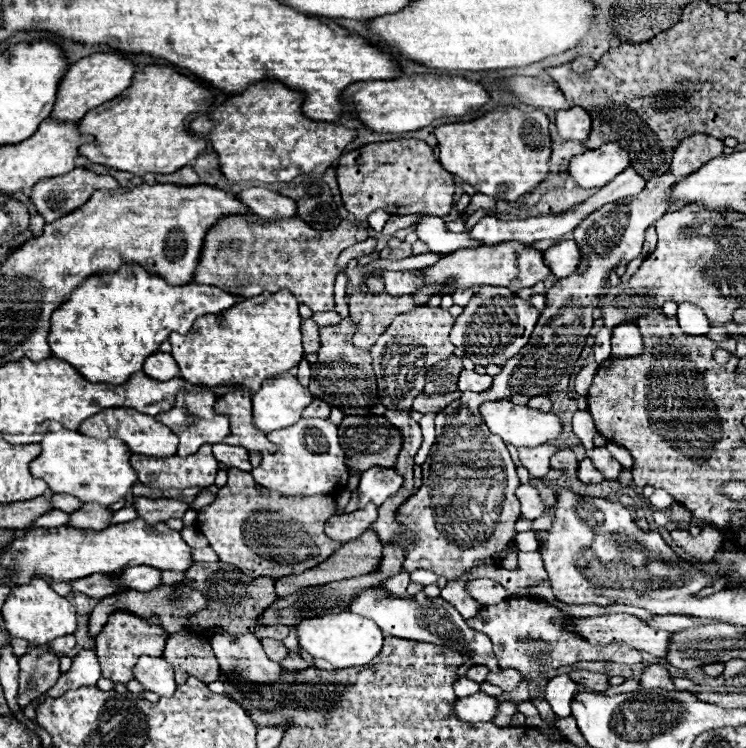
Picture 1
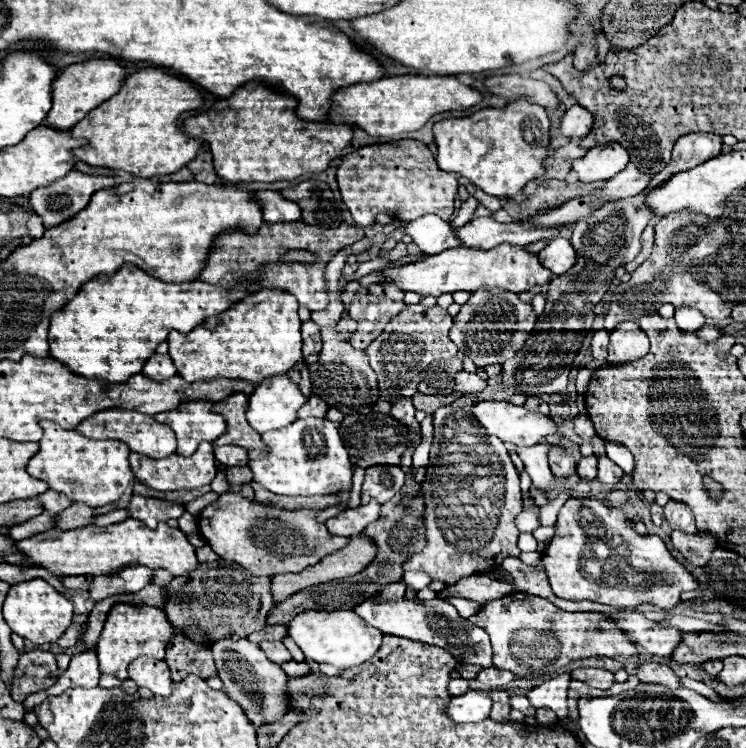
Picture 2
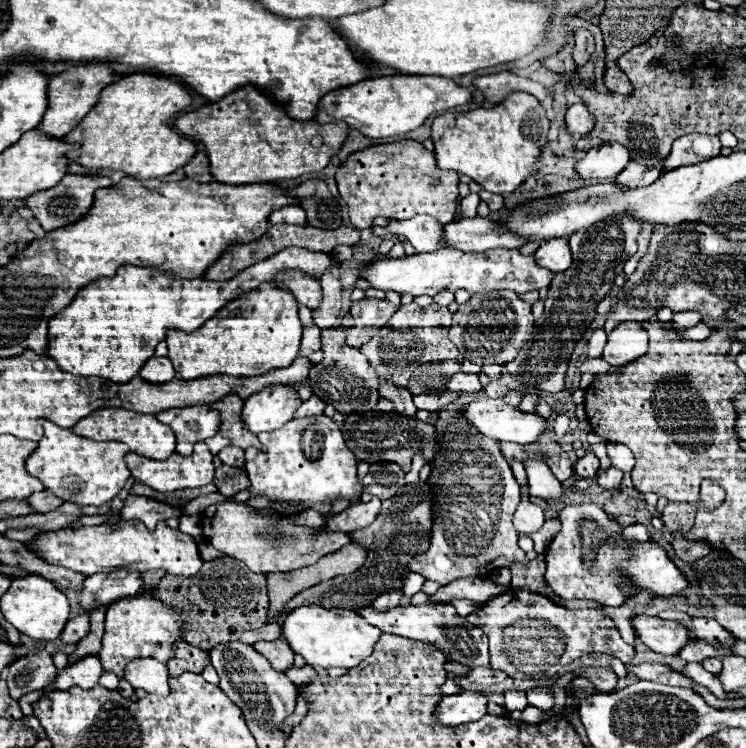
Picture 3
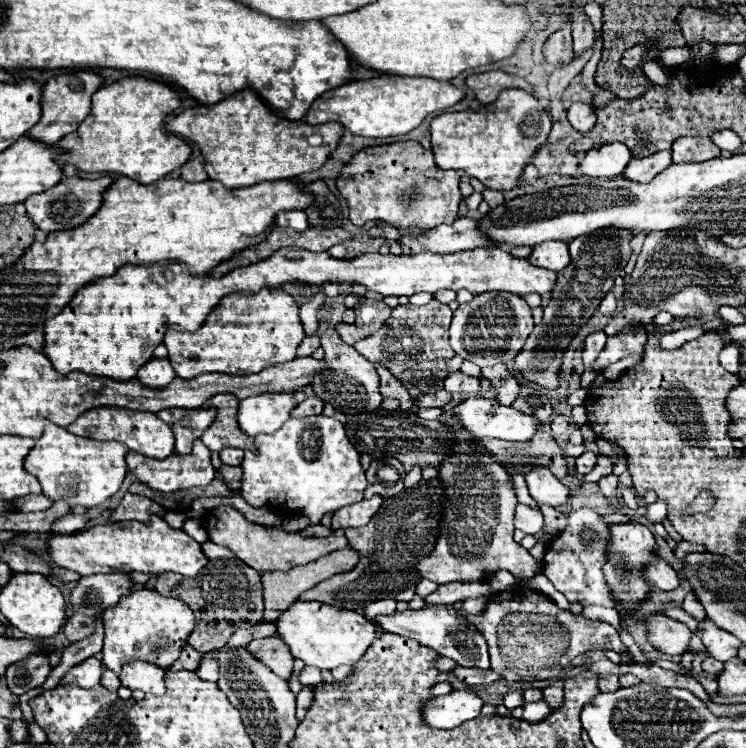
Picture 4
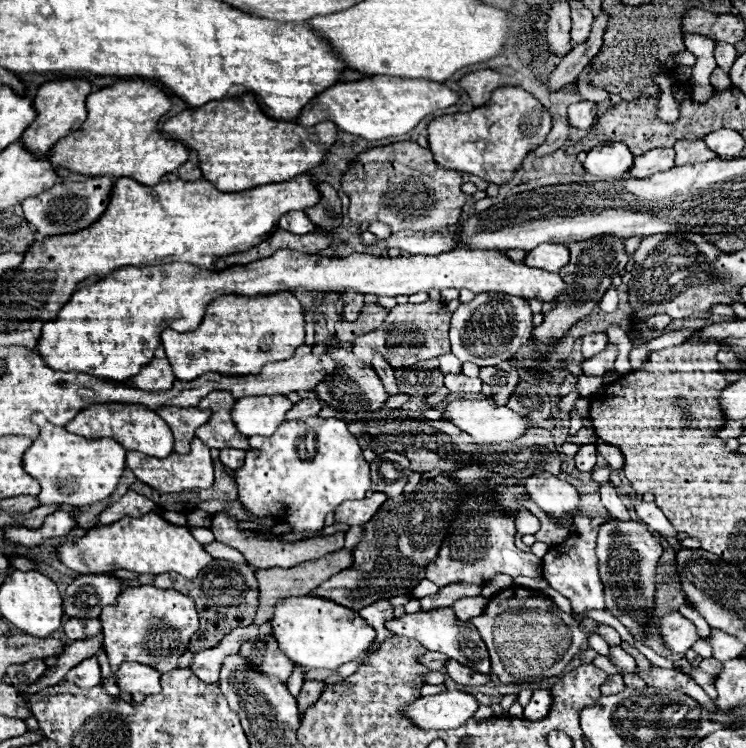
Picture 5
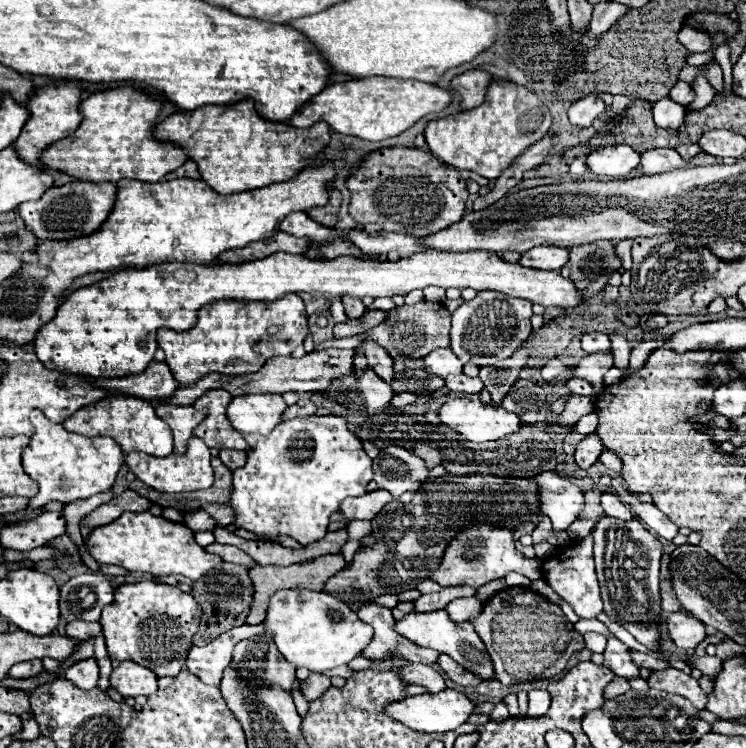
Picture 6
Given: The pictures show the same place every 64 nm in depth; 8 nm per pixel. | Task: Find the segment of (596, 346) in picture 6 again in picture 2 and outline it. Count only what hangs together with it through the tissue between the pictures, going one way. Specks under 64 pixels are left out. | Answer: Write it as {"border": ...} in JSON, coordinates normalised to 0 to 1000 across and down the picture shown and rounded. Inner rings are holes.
{"border":[[[799,441],[794,452],[794,476],[799,481],[810,481],[815,468],[815,444],[812,441]]]}

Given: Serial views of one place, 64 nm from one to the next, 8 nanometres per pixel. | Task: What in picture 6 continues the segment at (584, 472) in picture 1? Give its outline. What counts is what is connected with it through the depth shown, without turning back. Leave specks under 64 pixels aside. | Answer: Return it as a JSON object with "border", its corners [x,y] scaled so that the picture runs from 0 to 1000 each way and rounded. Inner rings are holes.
{"border":[[[796,578],[786,580],[786,586],[780,591],[775,591],[775,596],[772,596],[772,607],[769,607],[772,620],[777,626],[788,626],[788,623],[799,620],[804,607],[807,607],[807,602],[810,602],[810,596],[807,596],[804,586],[799,586]]]}

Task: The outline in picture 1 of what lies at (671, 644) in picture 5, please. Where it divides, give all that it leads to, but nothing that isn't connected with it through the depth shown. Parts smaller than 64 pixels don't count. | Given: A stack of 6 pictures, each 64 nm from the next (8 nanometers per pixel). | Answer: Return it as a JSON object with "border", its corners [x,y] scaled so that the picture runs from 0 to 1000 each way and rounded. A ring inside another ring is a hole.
{"border":[[[847,821],[772,826],[767,832],[767,840],[788,858],[804,858],[804,861],[834,858],[853,869],[871,872],[879,880],[890,880],[895,874],[895,864],[901,856],[898,845],[874,840],[863,834],[863,829]]]}

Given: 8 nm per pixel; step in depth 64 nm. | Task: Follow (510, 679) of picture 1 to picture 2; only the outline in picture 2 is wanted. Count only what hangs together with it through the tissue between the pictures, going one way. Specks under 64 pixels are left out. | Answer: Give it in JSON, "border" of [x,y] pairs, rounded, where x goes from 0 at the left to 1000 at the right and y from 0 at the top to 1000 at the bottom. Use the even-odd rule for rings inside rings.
{"border":[[[646,893],[638,901],[638,909],[646,912],[654,920],[681,920],[681,912],[689,909],[689,901],[684,901],[681,896],[665,896],[665,893]]]}

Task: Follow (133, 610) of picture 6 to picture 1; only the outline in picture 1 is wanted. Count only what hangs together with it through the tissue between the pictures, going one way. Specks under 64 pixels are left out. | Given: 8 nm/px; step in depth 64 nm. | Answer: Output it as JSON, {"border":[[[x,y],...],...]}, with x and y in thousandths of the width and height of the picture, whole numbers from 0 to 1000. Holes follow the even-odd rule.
{"border":[[[158,816],[155,821],[150,821],[150,826],[142,832],[142,837],[137,840],[137,845],[129,850],[129,874],[131,874],[131,885],[137,890],[137,904],[147,906],[158,914],[169,914],[174,912],[177,904],[177,890],[180,885],[198,874],[198,877],[217,877],[220,872],[220,861],[223,861],[223,848],[220,842],[214,842],[212,826],[182,826],[180,821],[172,821],[169,816]]]}

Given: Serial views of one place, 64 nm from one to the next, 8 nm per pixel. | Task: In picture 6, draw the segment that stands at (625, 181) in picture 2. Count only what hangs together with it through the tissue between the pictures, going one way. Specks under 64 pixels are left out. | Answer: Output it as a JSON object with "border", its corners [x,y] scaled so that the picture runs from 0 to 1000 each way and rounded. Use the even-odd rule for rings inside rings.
{"border":[[[882,198],[882,201],[869,201],[861,206],[858,222],[855,227],[861,227],[863,233],[885,233],[885,230],[895,230],[895,227],[906,227],[906,225],[930,225],[930,222],[941,222],[941,219],[960,219],[962,211],[954,211],[949,206],[936,206],[930,214],[914,214],[914,209],[906,201],[898,198]]]}

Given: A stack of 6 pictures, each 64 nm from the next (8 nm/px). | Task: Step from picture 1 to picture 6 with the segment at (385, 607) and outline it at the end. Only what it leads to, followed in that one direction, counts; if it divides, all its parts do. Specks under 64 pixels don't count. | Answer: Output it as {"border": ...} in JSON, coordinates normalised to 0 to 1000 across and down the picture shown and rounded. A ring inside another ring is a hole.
{"border":[[[582,816],[576,821],[547,821],[544,826],[534,829],[528,834],[528,842],[539,850],[544,850],[547,856],[568,864],[568,866],[579,866],[579,869],[587,869],[587,872],[595,872],[601,874],[606,882],[611,882],[619,893],[625,893],[627,898],[643,904],[646,909],[660,909],[662,906],[662,890],[660,890],[660,882],[646,861],[646,856],[641,853],[635,837],[630,832],[606,832],[598,821],[598,816]]]}

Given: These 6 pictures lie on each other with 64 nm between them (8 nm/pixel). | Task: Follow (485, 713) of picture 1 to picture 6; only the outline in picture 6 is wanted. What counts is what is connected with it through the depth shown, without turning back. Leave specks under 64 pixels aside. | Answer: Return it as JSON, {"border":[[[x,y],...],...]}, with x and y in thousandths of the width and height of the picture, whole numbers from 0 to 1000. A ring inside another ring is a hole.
{"border":[[[595,922],[590,928],[558,928],[558,930],[544,930],[539,936],[523,939],[515,947],[515,955],[560,979],[603,979],[627,963],[627,957],[633,955],[633,947],[635,947],[635,939],[627,936],[625,928],[611,922]]]}

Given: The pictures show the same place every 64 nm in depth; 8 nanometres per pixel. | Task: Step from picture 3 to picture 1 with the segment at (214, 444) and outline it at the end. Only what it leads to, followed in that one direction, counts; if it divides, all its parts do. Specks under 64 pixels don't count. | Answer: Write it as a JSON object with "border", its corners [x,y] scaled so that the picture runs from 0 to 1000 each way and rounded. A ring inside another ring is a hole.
{"border":[[[316,521],[316,524],[306,524],[298,532],[290,535],[287,548],[292,553],[306,556],[308,561],[308,580],[298,588],[300,594],[311,594],[311,596],[324,596],[335,604],[361,603],[370,604],[370,596],[359,591],[357,580],[349,580],[349,575],[343,575],[338,570],[338,537],[335,537],[338,527],[332,521]]]}

